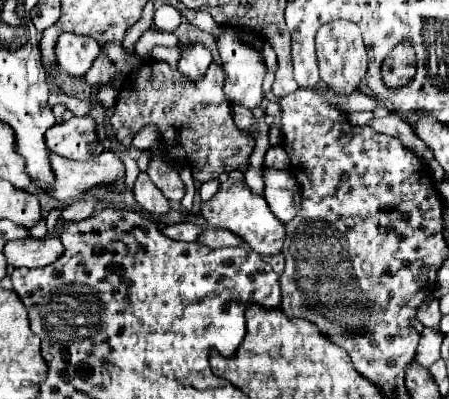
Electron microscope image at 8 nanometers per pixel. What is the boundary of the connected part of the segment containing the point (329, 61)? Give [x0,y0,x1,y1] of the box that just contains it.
[315,20,367,94]

